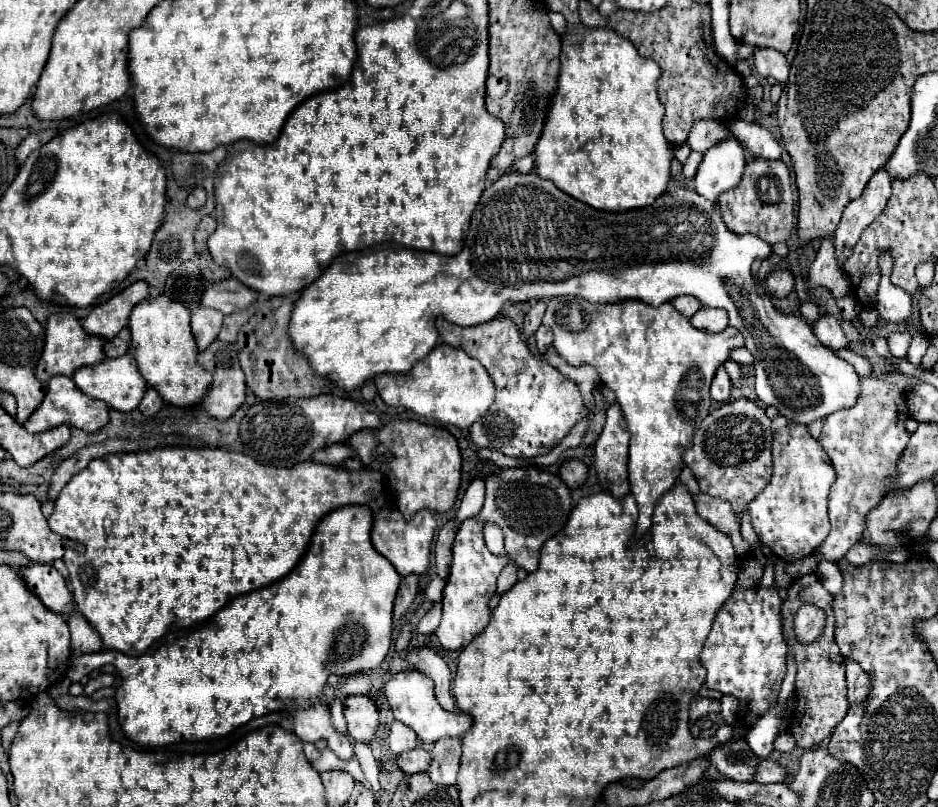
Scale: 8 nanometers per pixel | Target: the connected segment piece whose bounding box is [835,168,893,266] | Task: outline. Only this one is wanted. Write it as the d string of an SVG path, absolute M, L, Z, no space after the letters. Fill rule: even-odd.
M885 168L877 170L873 178L867 182L863 194L845 206L841 222L835 230L835 252L839 264L843 266L845 258L849 256L853 244L859 240L861 232L881 214L891 194L891 178L885 174Z

